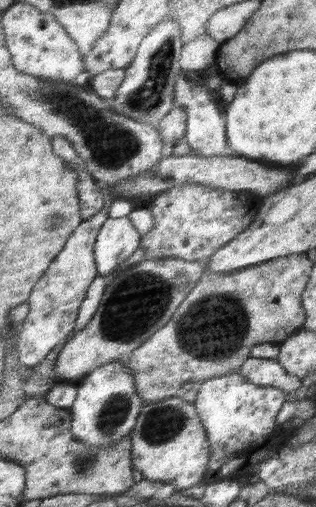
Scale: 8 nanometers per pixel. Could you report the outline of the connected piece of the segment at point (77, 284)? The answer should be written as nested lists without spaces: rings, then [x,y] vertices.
[[[107,198],[104,207],[95,215],[91,216],[79,230],[74,230],[75,238],[67,243],[67,250],[62,250],[59,258],[55,259],[55,266],[43,273],[43,282],[35,287],[35,294],[31,295],[31,302],[27,303],[29,312],[22,324],[22,329],[18,332],[18,362],[25,367],[33,367],[73,330],[75,320],[77,320],[77,310],[87,294],[87,288],[91,280],[97,276],[97,263],[94,259],[94,244],[97,240],[99,229],[108,219],[108,206],[112,199]]]

